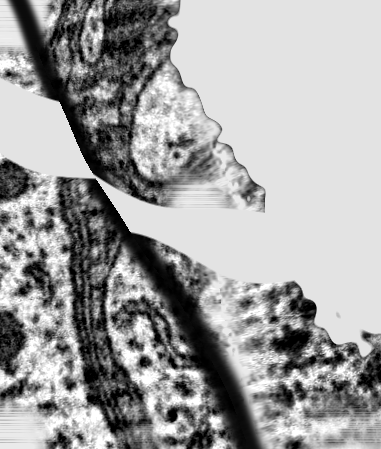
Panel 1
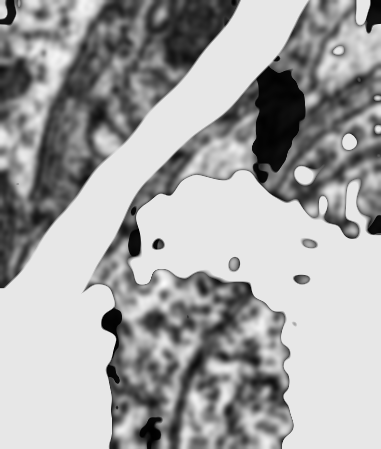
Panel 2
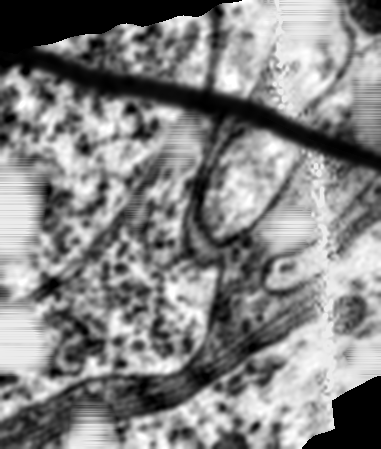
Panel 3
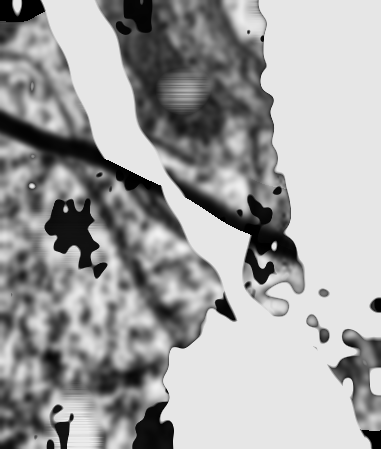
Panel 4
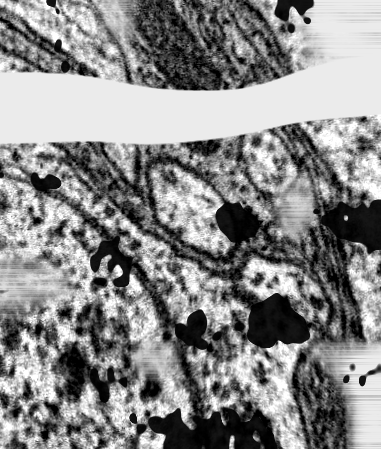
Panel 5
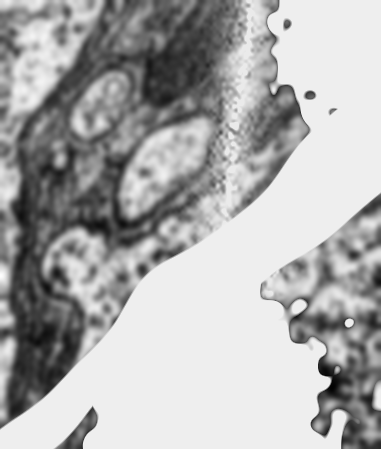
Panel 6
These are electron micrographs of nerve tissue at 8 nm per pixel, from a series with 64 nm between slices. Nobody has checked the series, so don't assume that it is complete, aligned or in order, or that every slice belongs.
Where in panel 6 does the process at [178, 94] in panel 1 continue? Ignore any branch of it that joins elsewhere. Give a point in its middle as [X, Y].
[171, 153]

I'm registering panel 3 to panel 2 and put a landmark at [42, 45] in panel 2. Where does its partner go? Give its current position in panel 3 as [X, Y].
[379, 270]

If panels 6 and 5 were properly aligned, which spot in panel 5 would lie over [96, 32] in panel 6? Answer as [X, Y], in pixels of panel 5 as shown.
[272, 36]

